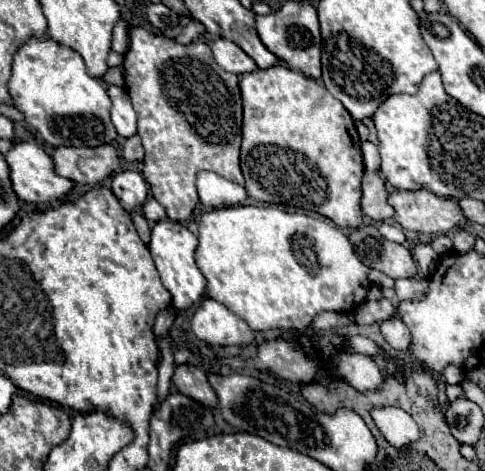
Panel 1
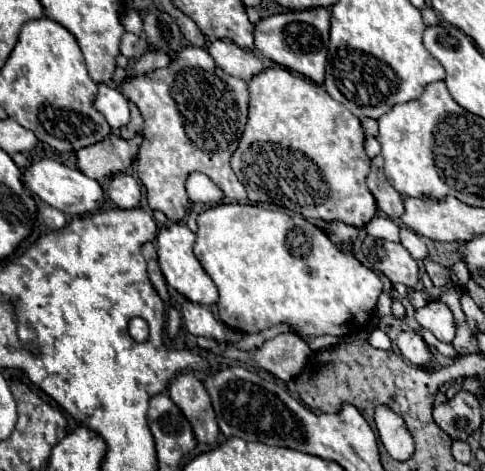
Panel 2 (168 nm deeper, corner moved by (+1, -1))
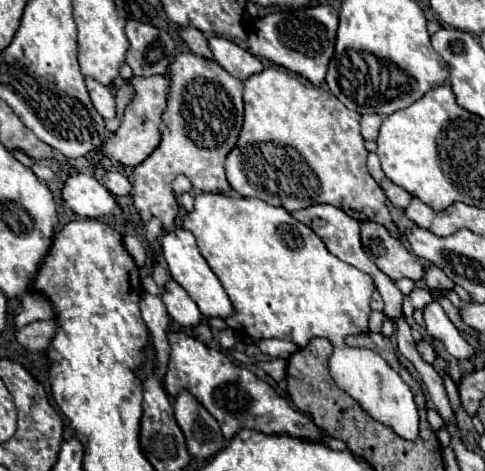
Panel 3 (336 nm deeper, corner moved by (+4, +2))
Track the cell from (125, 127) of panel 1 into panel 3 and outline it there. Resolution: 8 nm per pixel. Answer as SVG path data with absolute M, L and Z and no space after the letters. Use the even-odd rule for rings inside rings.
M86 79L86 87L88 87L90 99L92 99L96 111L104 119L114 119L116 117L116 97L114 97L114 93L106 85L96 83L94 79Z

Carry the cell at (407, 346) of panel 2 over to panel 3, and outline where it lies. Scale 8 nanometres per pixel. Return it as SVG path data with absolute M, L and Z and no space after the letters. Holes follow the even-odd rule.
M424 339L418 341L418 343L416 343L416 351L422 355L422 359L424 359L426 363L432 365L432 363L436 361L436 351L434 351L434 347L432 347L428 341L424 341Z

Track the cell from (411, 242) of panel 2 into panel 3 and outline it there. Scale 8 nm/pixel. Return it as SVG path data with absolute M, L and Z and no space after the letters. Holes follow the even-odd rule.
M266 67L244 81L244 107L242 131L236 147L226 157L226 177L234 191L242 197L256 197L286 211L330 203L358 221L380 223L392 237L402 237L386 207L386 195L366 169L368 151L360 133L360 113L346 109L328 89L314 87L282 67Z

